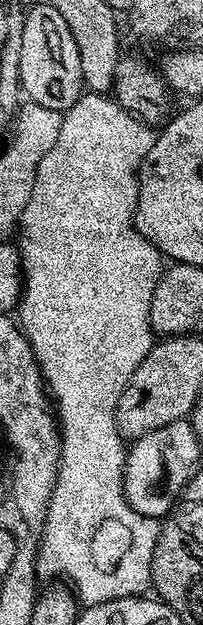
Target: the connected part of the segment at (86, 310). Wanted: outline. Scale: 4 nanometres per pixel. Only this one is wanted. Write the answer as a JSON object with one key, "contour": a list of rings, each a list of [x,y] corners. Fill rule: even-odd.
{"contour":[[[85,92],[73,106],[63,112],[61,119],[61,134],[57,143],[47,152],[46,157],[38,164],[37,178],[34,179],[34,191],[31,192],[30,203],[22,212],[18,228],[18,248],[22,266],[22,292],[18,306],[18,324],[24,337],[30,343],[32,353],[44,377],[45,386],[54,402],[54,412],[60,427],[60,466],[54,483],[54,491],[50,499],[48,514],[44,520],[44,528],[38,537],[36,545],[36,576],[52,577],[48,579],[63,579],[70,583],[79,604],[87,607],[98,603],[110,603],[114,599],[141,596],[152,584],[152,556],[154,543],[158,543],[161,522],[154,517],[144,517],[130,503],[124,494],[124,459],[126,442],[120,436],[116,426],[116,401],[122,395],[130,375],[146,359],[146,355],[154,344],[154,334],[150,323],[150,299],[154,299],[154,287],[160,281],[162,272],[162,255],[136,230],[136,200],[140,186],[138,174],[142,159],[146,159],[146,151],[156,141],[153,126],[145,125],[133,113],[127,113],[119,101],[103,93]]]}

